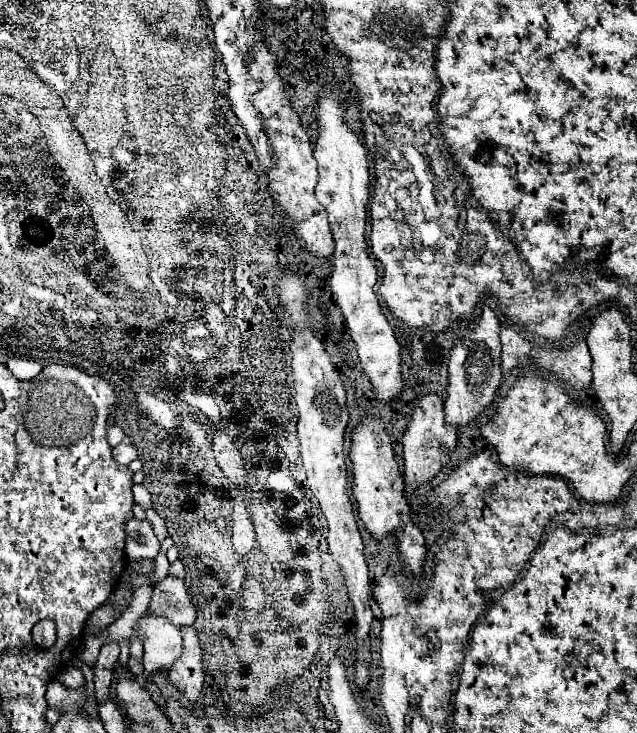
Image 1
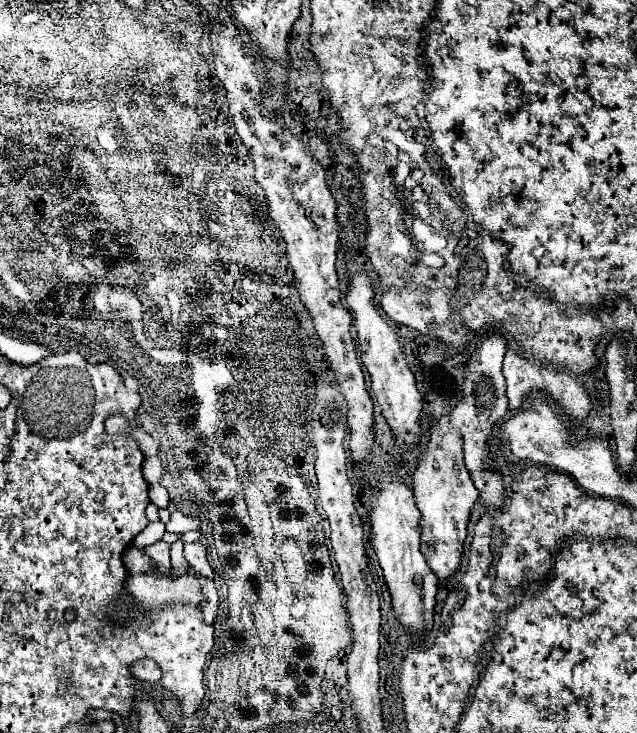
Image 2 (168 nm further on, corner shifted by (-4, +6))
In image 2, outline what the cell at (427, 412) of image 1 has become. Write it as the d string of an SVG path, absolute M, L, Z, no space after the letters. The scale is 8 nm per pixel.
M443 416L431 428L425 456L419 460L413 474L413 494L421 512L421 552L439 582L445 582L458 571L471 508L479 498L479 492L463 464L461 436L449 430L449 416Z

